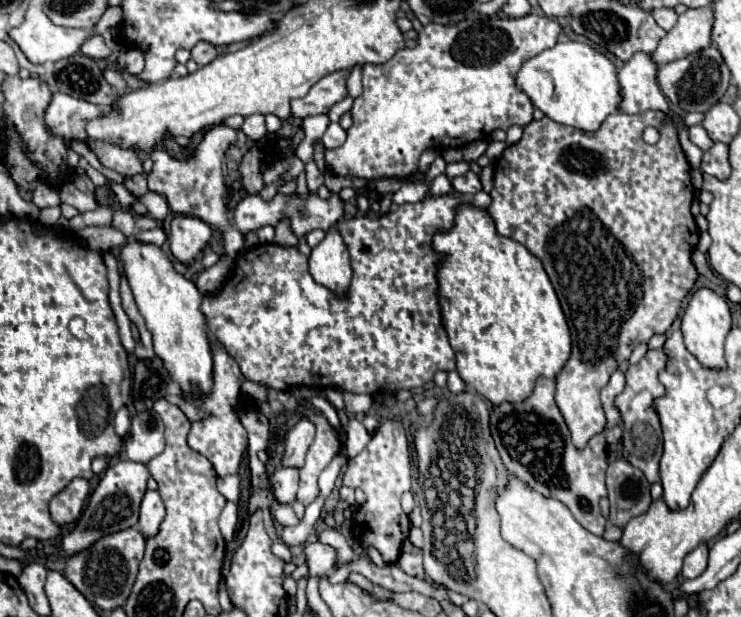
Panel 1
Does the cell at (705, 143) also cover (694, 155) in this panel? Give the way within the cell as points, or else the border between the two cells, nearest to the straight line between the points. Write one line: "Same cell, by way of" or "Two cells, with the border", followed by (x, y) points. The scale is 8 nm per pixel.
Two cells, with the border (689, 127), (687, 135), (689, 136), (690, 142), (692, 142), (692, 144), (695, 144), (698, 148), (701, 148), (703, 151)

